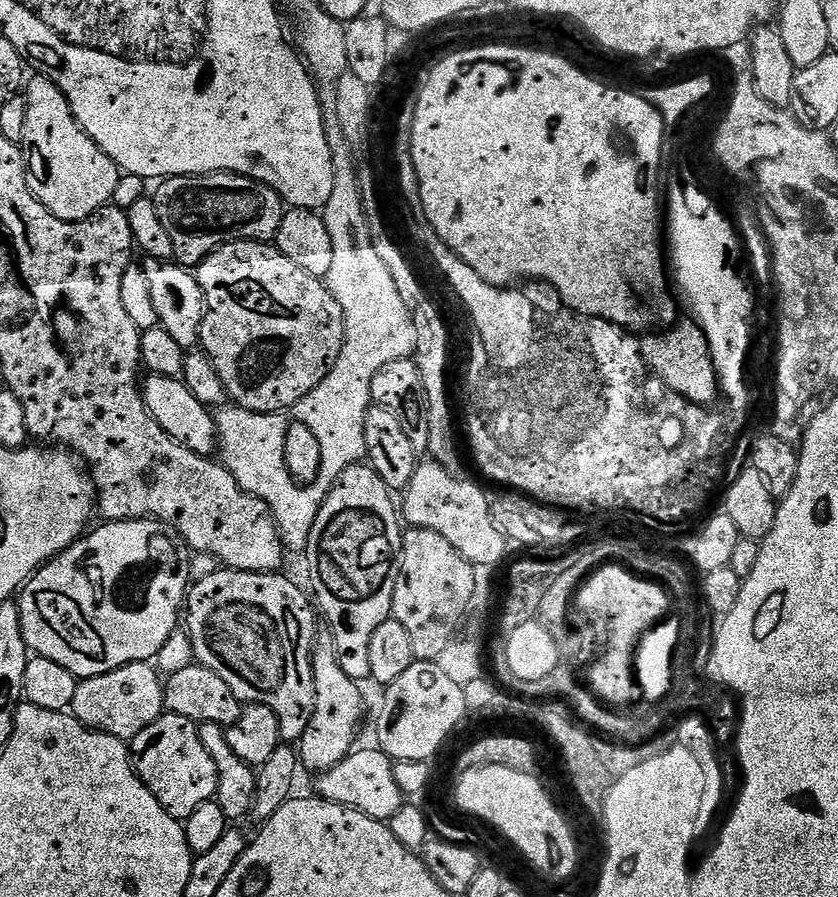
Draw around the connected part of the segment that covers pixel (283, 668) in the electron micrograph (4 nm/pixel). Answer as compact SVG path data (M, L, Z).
M219 570L195 581L186 597L186 631L194 646L195 663L214 670L245 705L270 706L280 723L280 738L284 742L299 742L306 734L316 705L312 648L316 644L318 612L309 593L305 589L304 592L284 574Z

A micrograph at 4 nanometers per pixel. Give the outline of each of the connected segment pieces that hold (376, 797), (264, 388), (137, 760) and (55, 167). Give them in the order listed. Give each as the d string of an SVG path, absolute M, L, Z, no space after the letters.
M357 747L342 762L338 762L330 770L319 773L315 777L315 795L322 800L329 800L347 808L357 808L375 820L390 822L394 814L405 804L406 798L398 788L398 781L394 776L394 761L379 747Z
M232 240L228 244L223 244L220 248L215 248L198 265L195 274L204 291L205 306L199 347L205 352L208 360L214 366L214 370L224 387L227 399L233 405L240 405L241 408L252 412L280 414L284 412L283 408L295 409L300 400L306 398L306 394L310 394L310 390L314 390L314 386L318 386L318 382L322 382L322 378L326 378L326 374L330 374L334 362L338 362L338 358L342 354L344 315L342 314L342 306L338 306L334 294L330 294L327 283L319 276L306 274L306 270L302 270L302 266L290 262L290 258L286 258L286 254L279 252L275 243L259 240Z
M165 711L142 734L130 742L132 766L138 778L158 798L162 810L181 822L190 818L198 806L202 806L216 795L218 770L210 750L202 746L200 730L195 720L182 718L182 714Z
M33 75L23 93L26 130L22 151L28 173L28 189L59 220L86 220L112 204L114 186L122 175L120 167L99 148L76 121L68 99L48 77Z

